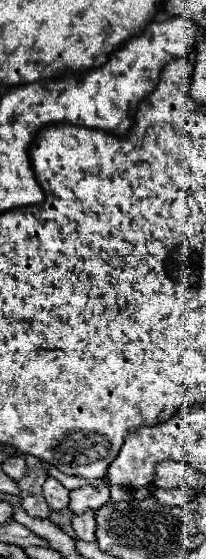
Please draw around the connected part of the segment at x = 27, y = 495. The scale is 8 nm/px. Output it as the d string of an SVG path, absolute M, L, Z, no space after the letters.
M36 464L36 466L26 466L24 476L17 481L21 491L22 508L32 518L48 518L50 516L50 508L42 494L42 484L46 478L48 478L46 468L42 464Z

